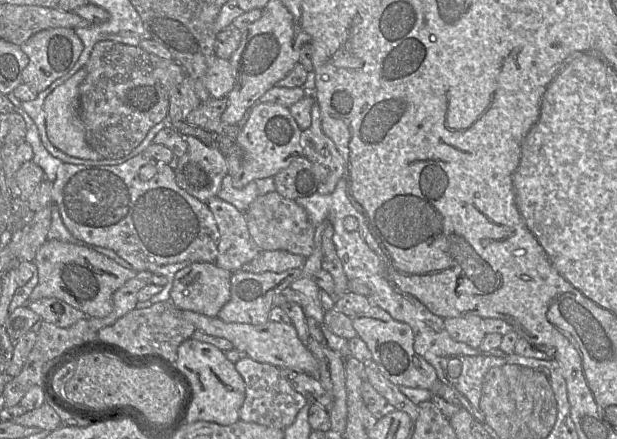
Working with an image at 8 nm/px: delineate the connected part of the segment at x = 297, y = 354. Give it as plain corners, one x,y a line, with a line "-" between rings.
181,310
181,316
191,322
197,330
208,335
225,338
234,348
243,351
248,357
259,363
267,363
279,369
303,372
318,379
318,361
297,335
295,327
290,324
267,321
261,325
245,323
227,323
218,317
208,317
190,310

